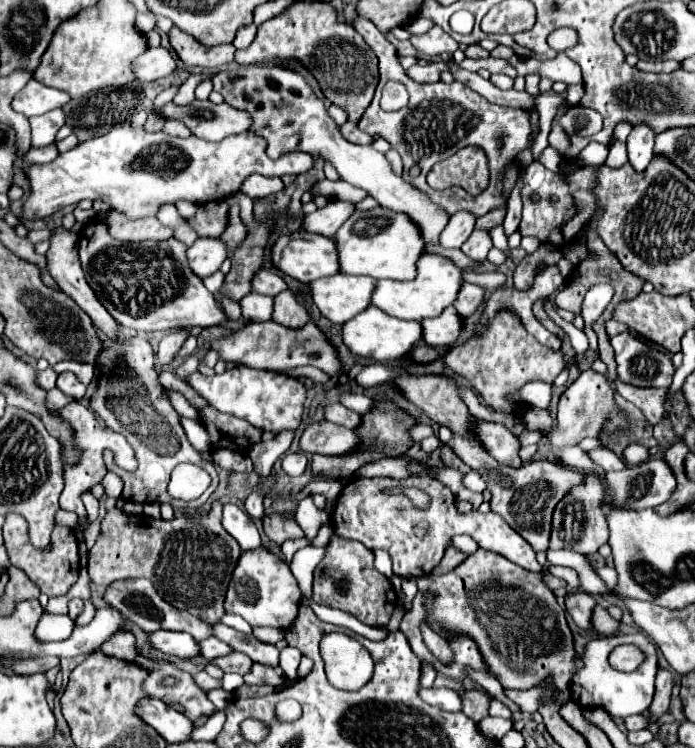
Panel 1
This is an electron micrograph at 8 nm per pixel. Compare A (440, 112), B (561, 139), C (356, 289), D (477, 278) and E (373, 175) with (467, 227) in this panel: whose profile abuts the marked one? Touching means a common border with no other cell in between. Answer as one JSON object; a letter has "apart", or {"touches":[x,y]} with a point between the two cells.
{"A":{"touches":[467,210]},"B":"apart","C":"apart","D":"apart","E":{"touches":[443,229]}}

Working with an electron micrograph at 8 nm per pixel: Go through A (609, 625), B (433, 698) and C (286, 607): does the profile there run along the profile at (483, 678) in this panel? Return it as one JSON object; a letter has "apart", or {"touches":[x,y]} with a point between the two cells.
{"A":"apart","B":"apart","C":"apart"}

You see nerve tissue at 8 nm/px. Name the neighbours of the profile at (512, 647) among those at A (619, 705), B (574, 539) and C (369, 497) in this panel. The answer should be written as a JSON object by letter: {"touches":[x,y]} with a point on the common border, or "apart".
{"A":{"touches":[580,668]},"B":"apart","C":{"touches":[509,559]}}

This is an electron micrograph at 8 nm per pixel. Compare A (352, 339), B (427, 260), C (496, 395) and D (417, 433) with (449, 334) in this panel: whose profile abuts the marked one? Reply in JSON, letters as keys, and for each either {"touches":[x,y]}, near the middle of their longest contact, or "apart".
{"A":{"touches":[422,330]},"B":{"touches":[438,314]},"C":{"touches":[428,344]},"D":"apart"}

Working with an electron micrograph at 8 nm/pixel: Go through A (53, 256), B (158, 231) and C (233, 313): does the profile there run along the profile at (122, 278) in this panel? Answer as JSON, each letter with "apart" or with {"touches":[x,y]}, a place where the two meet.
{"A":{"touches":[90,286]},"B":{"touches":[129,241]},"C":{"touches":[223,309]}}

